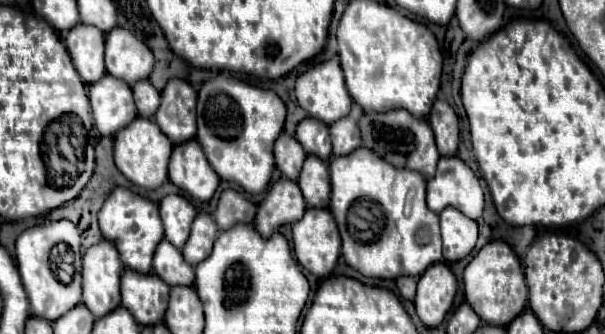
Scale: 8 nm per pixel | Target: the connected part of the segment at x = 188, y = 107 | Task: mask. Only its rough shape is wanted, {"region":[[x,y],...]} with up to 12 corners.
{"region":[[182,79],[162,91],[154,119],[180,145],[196,133],[196,91]]}

